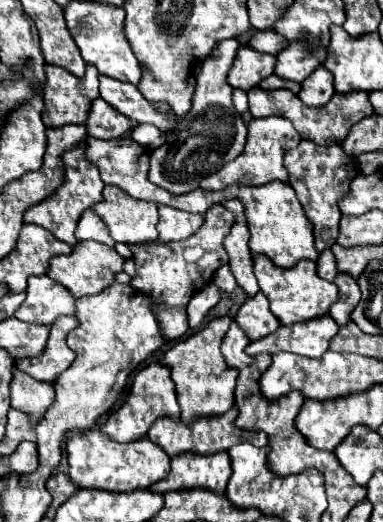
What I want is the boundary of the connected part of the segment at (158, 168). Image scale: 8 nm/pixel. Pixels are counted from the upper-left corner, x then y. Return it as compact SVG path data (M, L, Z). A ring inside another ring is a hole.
M236 39L220 41L220 45L216 45L216 49L212 49L212 53L206 57L204 65L200 65L192 109L184 119L180 119L176 129L166 135L166 145L152 151L150 155L148 179L154 185L164 187L176 195L188 193L200 185L202 177L216 173L220 167L242 153L246 141L246 125L232 105L232 87L228 87L224 81L238 47L240 45Z

